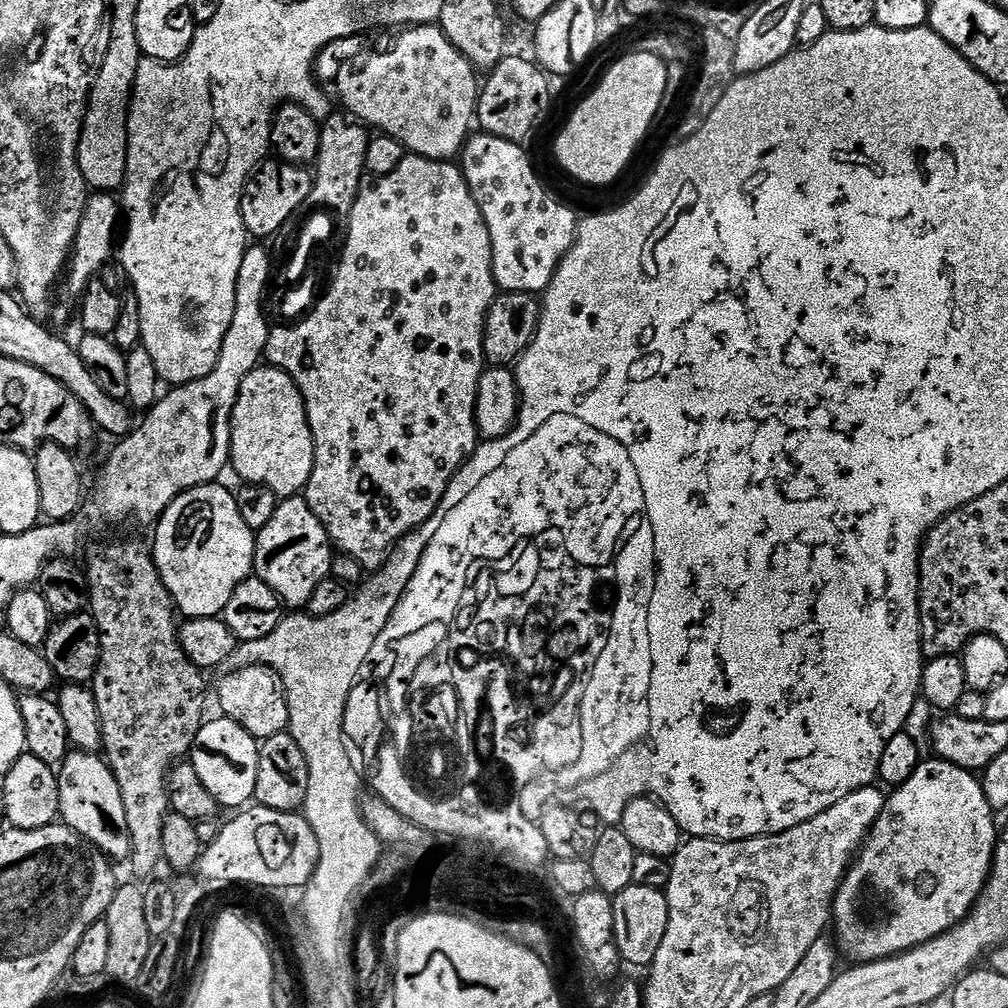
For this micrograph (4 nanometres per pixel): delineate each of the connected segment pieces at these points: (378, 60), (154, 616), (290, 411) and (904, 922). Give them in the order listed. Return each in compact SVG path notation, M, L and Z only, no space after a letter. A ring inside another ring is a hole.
M436 24L408 26L397 36L400 37L393 42L392 48L374 53L368 61L356 60L341 70L340 96L349 108L347 111L361 125L402 141L411 155L425 156L428 160L451 161L461 155L477 119L476 102L480 99L481 89L478 80L476 84L477 69L449 42L444 29Z
M116 540L113 544L104 544L86 563L86 575L88 577L88 599L90 601L90 611L92 617L98 622L100 631L100 645L102 654L100 655L100 665L96 671L96 677L92 679L90 685L94 698L98 702L98 714L102 722L102 734L104 743L102 745L103 755L108 761L114 778L122 790L122 806L126 806L126 826L130 826L130 842L132 843L132 854L130 865L140 876L152 876L164 864L164 850L162 848L162 826L170 814L168 777L170 771L191 753L192 743L196 741L196 735L201 726L204 725L206 713L204 713L204 676L205 673L182 650L180 645L181 625L176 624L177 609L172 603L172 596L166 590L166 586L160 577L160 571L156 565L156 557L153 549L144 544L139 544L136 540Z
M261 366L252 371L242 382L238 402L232 415L231 471L241 476L241 481L261 484L274 490L277 497L287 498L305 491L311 472L314 470L315 446L306 414L306 406L294 378L288 372L271 366Z
M939 758L931 759L921 762L913 776L885 799L882 814L836 891L831 918L834 928L836 924L834 943L839 955L852 960L848 962L853 965L908 952L961 924L976 905L992 872L998 823L986 802L983 783L965 768Z

